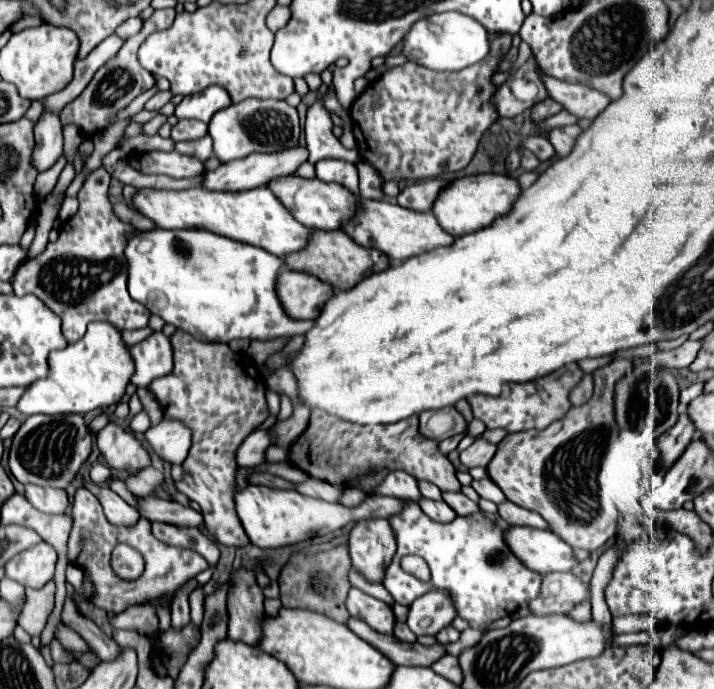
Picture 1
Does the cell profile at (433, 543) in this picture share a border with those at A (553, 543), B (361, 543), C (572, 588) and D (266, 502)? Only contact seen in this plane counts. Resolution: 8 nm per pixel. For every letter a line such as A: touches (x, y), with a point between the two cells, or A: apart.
A: touches (517, 557)
B: touches (395, 551)
C: touches (538, 594)
D: touches (398, 512)

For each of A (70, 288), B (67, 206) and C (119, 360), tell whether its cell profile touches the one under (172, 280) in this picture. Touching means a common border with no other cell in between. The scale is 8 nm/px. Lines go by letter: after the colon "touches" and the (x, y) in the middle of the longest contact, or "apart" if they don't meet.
A: touches (126, 281)
B: apart
C: apart

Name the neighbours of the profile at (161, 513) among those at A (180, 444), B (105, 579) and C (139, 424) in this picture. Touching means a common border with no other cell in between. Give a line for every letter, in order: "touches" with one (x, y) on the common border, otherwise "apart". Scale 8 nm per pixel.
A: apart
B: touches (145, 518)
C: apart

